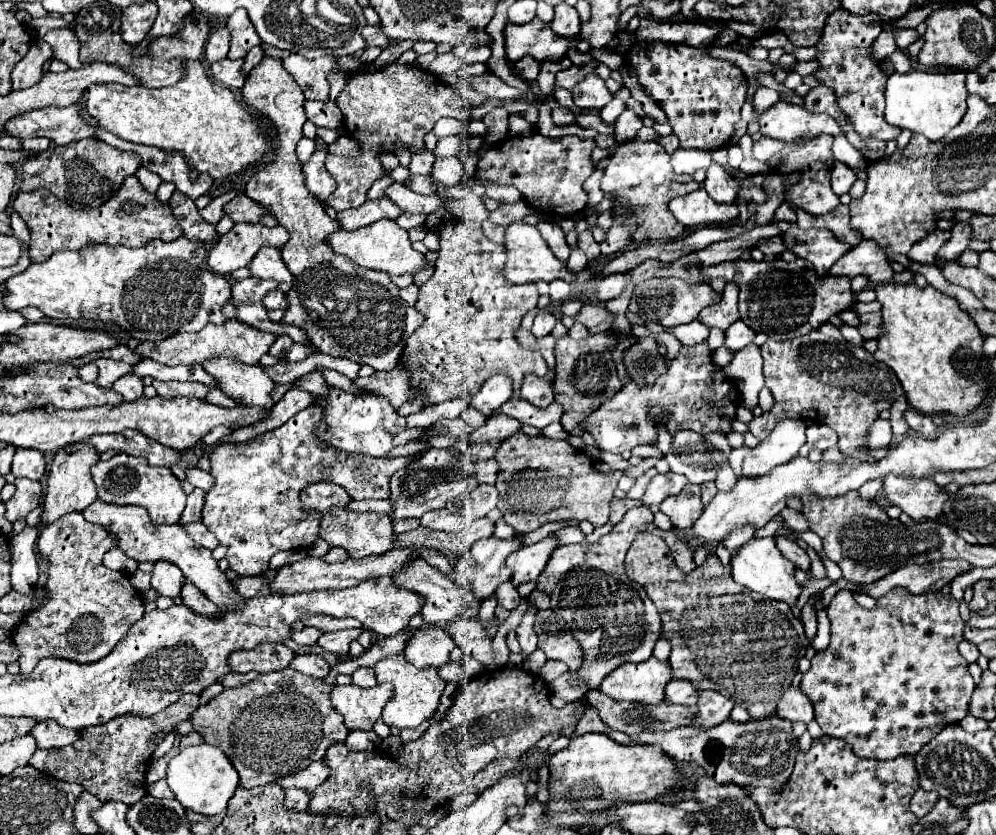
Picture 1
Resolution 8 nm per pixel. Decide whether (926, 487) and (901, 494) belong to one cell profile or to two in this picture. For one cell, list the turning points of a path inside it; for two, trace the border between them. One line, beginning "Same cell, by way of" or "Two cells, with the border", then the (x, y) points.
Same cell, by way of (902, 492)

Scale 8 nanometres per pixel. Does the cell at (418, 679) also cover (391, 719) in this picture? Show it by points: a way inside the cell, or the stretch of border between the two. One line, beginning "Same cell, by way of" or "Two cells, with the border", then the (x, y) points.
Same cell, by way of (414, 694)

